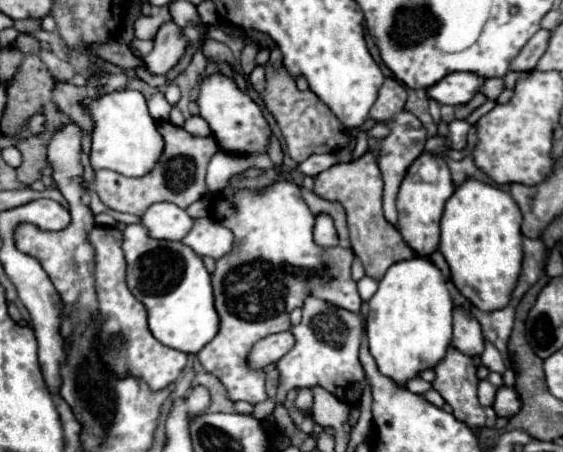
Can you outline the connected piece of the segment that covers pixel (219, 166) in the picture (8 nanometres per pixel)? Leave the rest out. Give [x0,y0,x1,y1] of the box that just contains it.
[206,151,277,193]

